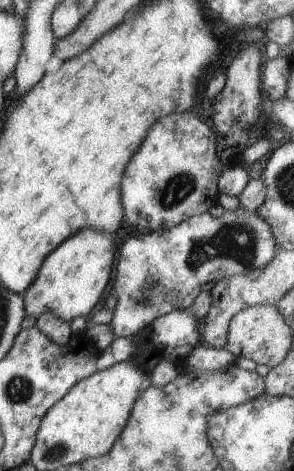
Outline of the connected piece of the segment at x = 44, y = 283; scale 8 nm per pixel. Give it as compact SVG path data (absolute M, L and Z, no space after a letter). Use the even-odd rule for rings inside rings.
M96 228L78 230L65 239L42 262L36 279L23 293L23 304L27 315L38 317L42 312L54 312L64 321L76 316L87 316L94 305L98 305L104 288L110 283L116 233L98 231Z

